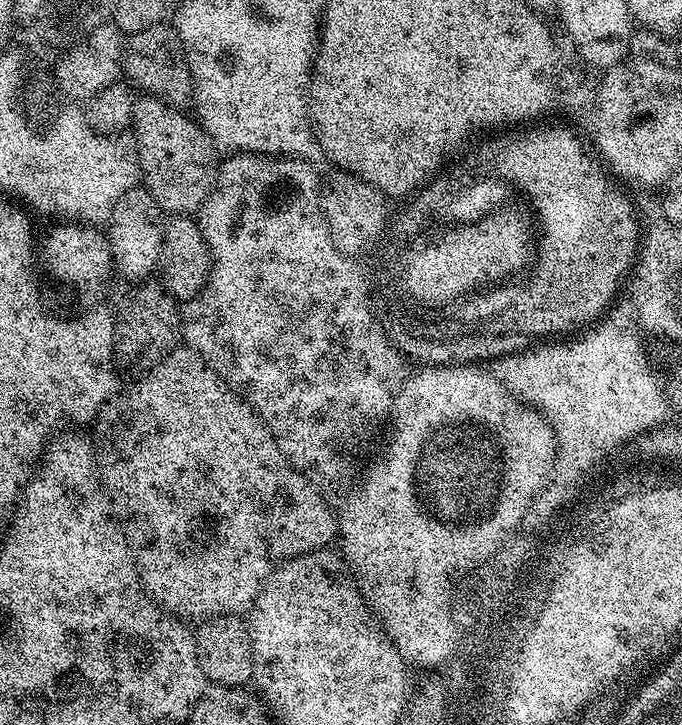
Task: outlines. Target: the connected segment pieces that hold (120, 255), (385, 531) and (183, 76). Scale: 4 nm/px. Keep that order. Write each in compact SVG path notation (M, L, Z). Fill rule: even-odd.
M133 186L130 190L121 192L110 218L106 221L106 235L112 267L131 282L144 282L148 276L157 271L162 254L162 238L164 237L165 217L162 215L158 202L143 186Z
M424 366L419 369L421 372L416 372L407 377L403 386L398 390L398 394L392 403L392 411L386 421L386 432L388 428L388 441L384 444L384 449L373 458L368 464L368 469L359 473L358 479L353 483L352 490L344 499L342 507L338 512L338 551L344 557L344 561L348 563L348 568L352 572L354 582L358 586L358 590L362 594L362 598L372 607L372 611L376 613L376 619L386 630L386 634L398 646L398 650L404 655L404 659L408 661L409 665L420 668L436 668L439 664L447 665L453 657L453 653L457 648L458 643L458 629L454 618L452 617L452 598L456 595L460 584L466 578L466 574L473 572L475 568L488 564L488 557L498 550L498 546L502 546L502 542L506 542L519 529L520 525L524 523L527 517L530 506L534 502L534 498L548 483L552 474L552 463L556 460L556 435L550 425L548 419L544 417L536 408L532 408L529 404L519 400L514 394L510 394L510 390L506 390L506 386L502 386L502 382L498 382L492 375L480 366Z
M161 22L150 26L150 30L131 33L126 40L122 72L127 83L141 93L156 96L181 110L193 107L192 71L188 65L188 53L184 51L179 32L171 23Z

